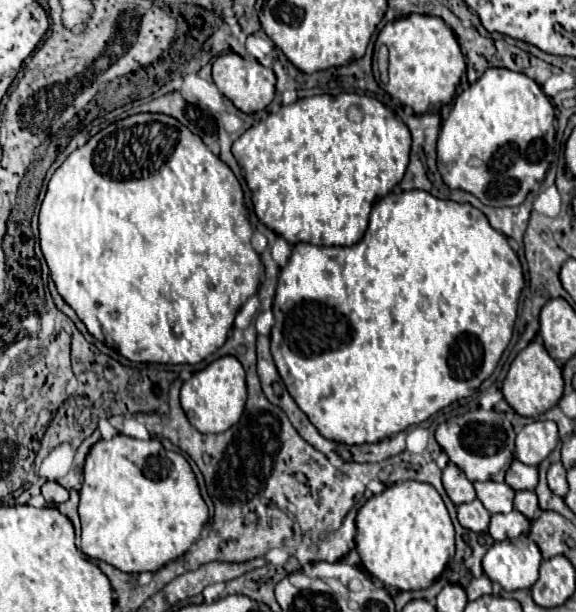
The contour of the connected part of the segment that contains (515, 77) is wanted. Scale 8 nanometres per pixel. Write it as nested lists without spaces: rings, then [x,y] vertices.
[[[488,68],[468,90],[464,90],[450,116],[442,122],[437,141],[437,166],[450,188],[474,194],[486,206],[518,206],[536,182],[542,182],[554,148],[554,106],[542,88],[526,74],[506,68]]]

